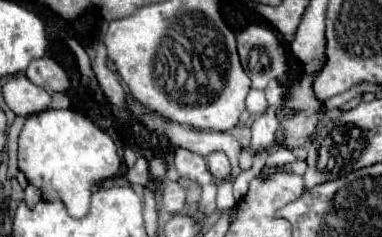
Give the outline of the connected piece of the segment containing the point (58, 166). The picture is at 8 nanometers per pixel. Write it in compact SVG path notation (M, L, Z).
M46 109L26 119L18 141L18 167L28 183L38 187L44 201L62 201L68 215L84 217L90 211L92 187L120 169L120 155L112 137L86 115L72 109Z

